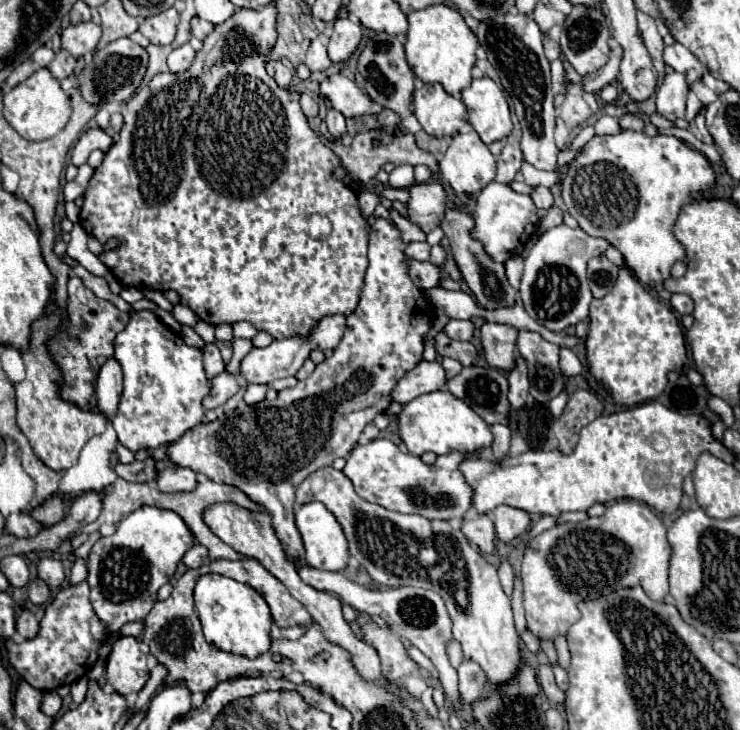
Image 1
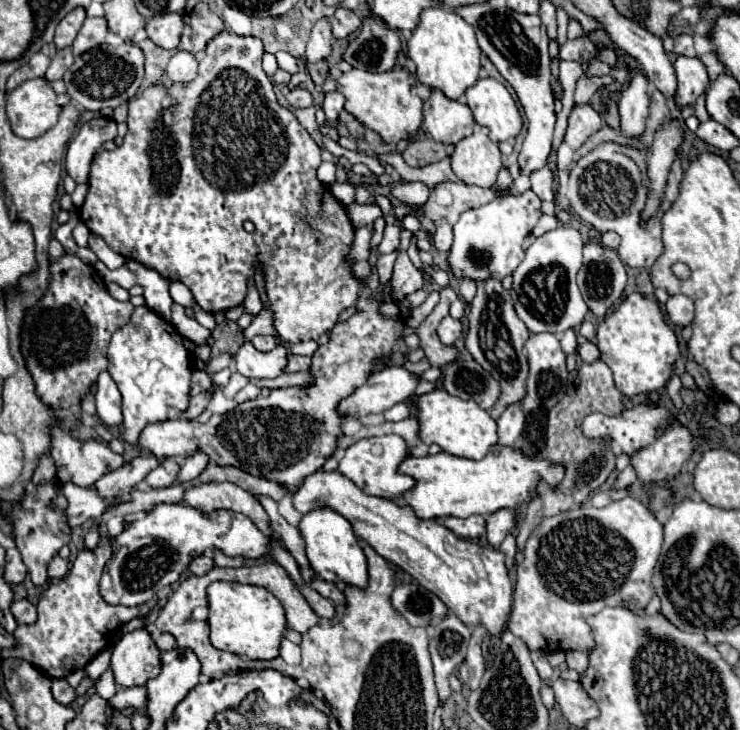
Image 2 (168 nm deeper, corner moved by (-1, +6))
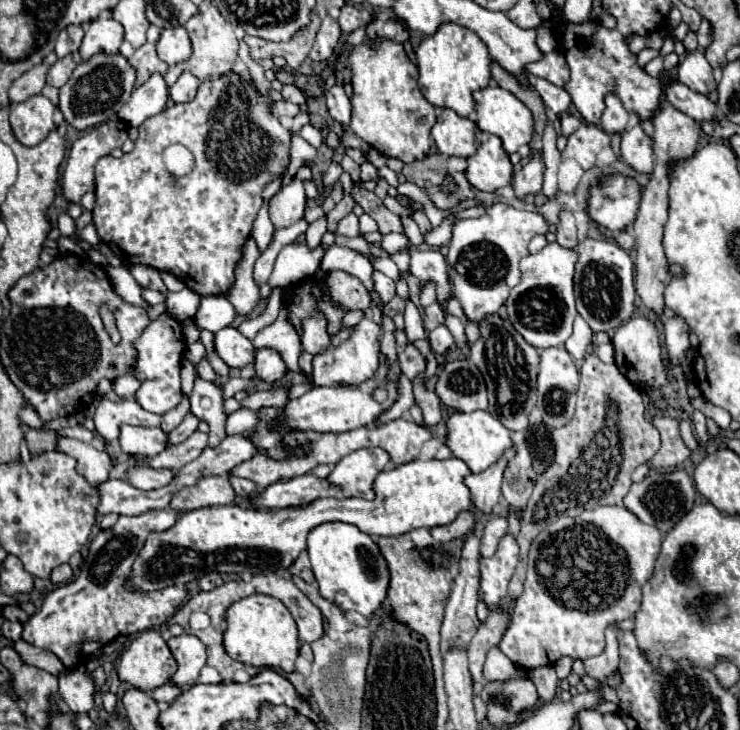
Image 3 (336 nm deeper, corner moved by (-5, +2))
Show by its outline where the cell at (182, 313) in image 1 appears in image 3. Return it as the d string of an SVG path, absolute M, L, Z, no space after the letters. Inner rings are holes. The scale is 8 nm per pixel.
M193 319L185 320L185 323L182 323L183 327L183 338L186 344L192 344L200 339L200 330L195 327Z

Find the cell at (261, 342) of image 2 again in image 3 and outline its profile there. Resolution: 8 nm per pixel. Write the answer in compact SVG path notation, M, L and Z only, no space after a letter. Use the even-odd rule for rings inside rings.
M259 349L255 355L253 369L255 369L257 377L265 383L281 381L287 373L287 365L283 363L281 355L275 349Z

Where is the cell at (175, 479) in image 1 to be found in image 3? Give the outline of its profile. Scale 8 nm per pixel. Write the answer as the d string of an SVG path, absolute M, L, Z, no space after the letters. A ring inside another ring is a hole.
M137 465L127 469L127 483L137 489L159 489L169 485L173 479L173 471L169 469L153 469L149 465Z

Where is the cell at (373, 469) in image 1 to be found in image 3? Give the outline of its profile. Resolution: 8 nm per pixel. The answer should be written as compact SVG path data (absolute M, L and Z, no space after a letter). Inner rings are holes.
M359 449L341 459L327 481L337 485L345 497L373 499L373 481L387 465L389 455L383 449Z

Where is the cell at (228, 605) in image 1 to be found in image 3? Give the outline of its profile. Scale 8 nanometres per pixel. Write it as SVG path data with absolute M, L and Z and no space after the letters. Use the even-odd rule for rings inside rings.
M267 595L245 597L227 609L225 621L227 631L223 645L235 661L255 667L279 667L285 673L295 671L295 659L299 653L297 625L287 607L279 599Z

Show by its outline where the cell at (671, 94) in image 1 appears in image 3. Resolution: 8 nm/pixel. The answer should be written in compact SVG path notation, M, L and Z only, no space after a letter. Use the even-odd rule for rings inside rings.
M691 51L679 63L679 81L691 91L709 95L715 89L713 69L701 51Z

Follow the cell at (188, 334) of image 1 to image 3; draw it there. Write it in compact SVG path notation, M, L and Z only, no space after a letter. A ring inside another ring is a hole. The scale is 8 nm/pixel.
M225 327L213 337L215 353L233 369L243 369L255 359L255 349L247 337L243 337L235 327Z

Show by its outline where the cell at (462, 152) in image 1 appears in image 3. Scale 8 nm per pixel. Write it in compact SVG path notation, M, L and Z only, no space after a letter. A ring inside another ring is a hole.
M491 135L473 157L467 159L469 167L465 171L469 183L479 191L497 191L501 187L511 185L513 165L509 155L505 153L501 139Z

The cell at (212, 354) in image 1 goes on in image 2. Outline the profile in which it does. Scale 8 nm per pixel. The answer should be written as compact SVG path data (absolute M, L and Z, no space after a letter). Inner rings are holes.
M199 369L193 373L193 393L191 395L197 395L201 391L205 391L209 385L211 385L211 373L207 369Z

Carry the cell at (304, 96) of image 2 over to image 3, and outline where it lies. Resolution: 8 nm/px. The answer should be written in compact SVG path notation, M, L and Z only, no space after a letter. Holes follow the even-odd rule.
M277 99L277 101L271 103L271 113L275 117L295 117L299 113L299 107L285 101L285 99Z

